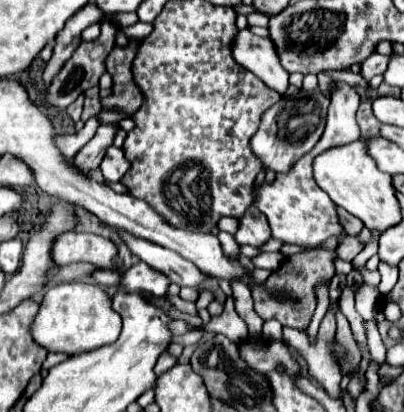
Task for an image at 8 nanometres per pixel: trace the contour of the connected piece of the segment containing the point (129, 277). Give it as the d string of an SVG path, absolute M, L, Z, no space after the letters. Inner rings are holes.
M137 262L123 274L123 286L121 288L107 288L107 294L111 296L115 290L125 290L125 292L139 292L147 290L155 296L165 296L169 288L169 278L165 274L157 274L157 270L149 270L145 262Z

